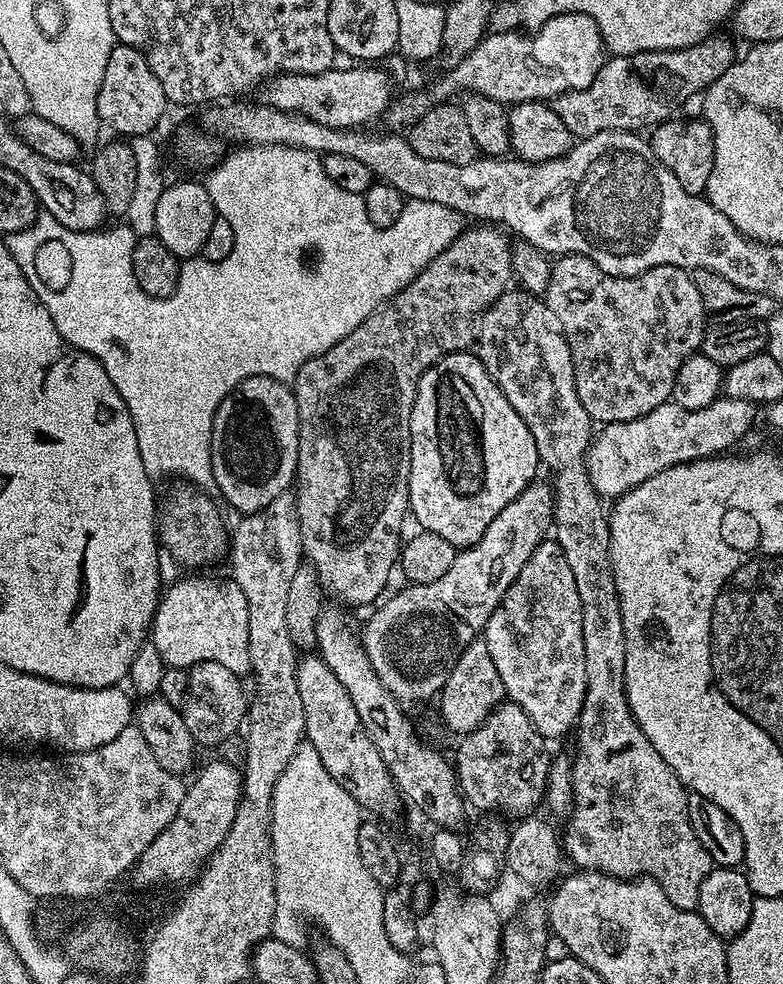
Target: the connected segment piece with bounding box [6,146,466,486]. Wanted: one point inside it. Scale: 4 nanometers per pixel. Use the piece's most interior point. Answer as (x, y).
(260, 312)

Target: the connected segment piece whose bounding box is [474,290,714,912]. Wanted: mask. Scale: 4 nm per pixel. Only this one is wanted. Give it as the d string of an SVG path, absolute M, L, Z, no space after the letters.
M509 290L505 292L499 300L495 300L487 310L480 313L476 326L474 351L478 359L482 362L482 366L486 366L490 378L494 378L498 390L502 390L502 394L506 394L506 402L510 402L510 406L514 406L514 410L518 410L518 418L522 418L522 422L526 422L526 430L530 430L530 438L534 438L534 446L538 450L538 458L540 459L541 465L543 465L545 469L548 467L554 475L558 476L552 480L552 530L556 543L565 555L570 570L573 571L574 582L577 583L578 598L581 599L582 603L582 640L583 645L586 646L586 678L588 681L586 682L584 705L582 706L580 718L576 721L576 727L574 729L574 737L576 736L576 752L574 751L574 755L572 756L572 811L566 820L568 829L565 830L564 834L562 832L563 855L567 857L567 859L569 856L569 858L576 863L575 867L580 870L604 872L608 876L618 876L621 878L648 876L650 879L656 880L658 886L662 886L662 890L666 890L666 898L670 898L670 902L674 902L674 906L678 906L682 910L694 912L698 906L698 890L702 890L702 878L706 878L706 874L710 874L710 870L714 865L710 854L706 854L702 842L698 842L698 834L694 834L694 826L690 826L690 818L688 817L688 798L690 793L688 789L685 788L684 783L676 777L674 770L670 770L670 766L666 766L666 762L662 762L662 754L658 754L658 750L654 750L654 746L650 746L650 738L646 738L646 734L642 734L638 722L632 716L632 711L630 710L628 699L626 698L626 690L624 689L624 659L626 658L625 628L622 626L621 604L618 598L617 587L614 583L612 559L610 558L609 515L606 506L605 508L603 506L603 504L605 504L603 499L597 494L593 488L593 484L590 482L587 461L584 459L589 443L594 435L594 422L586 414L586 406L582 406L582 398L578 398L576 379L574 378L574 362L570 354L570 346L566 342L563 330L560 329L559 322L554 318L554 314L548 309L547 303L545 303L541 297L531 296L529 292L523 290Z

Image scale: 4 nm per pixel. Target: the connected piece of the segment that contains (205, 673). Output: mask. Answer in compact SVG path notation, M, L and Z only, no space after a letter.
M200 662L192 666L188 673L188 693L181 709L186 728L197 745L220 744L245 723L249 701L247 691L244 692L241 684L243 681L239 675L218 662Z

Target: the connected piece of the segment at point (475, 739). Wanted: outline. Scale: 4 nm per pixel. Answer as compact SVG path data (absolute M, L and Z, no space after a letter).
M501 702L493 712L488 715L486 722L482 722L482 726L478 726L474 731L467 733L463 737L464 740L460 744L460 749L457 750L456 756L454 755L454 767L456 770L456 778L460 782L460 791L467 803L472 804L476 808L481 808L479 811L484 814L499 814L505 818L527 818L537 811L536 803L539 805L544 798L544 791L546 790L546 778L548 777L548 766L550 763L550 751L546 745L546 738L542 733L536 729L530 722L530 718L526 718L526 714L522 711L517 704L511 702Z

